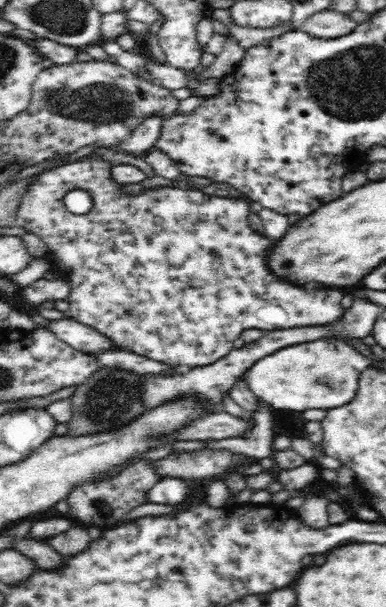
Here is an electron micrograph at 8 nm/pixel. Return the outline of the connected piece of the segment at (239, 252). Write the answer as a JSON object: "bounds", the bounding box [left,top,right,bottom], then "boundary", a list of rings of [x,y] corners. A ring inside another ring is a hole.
{"bounds":[16,158,345,368],"boundary":[[[82,158],[79,161],[63,166],[54,167],[29,179],[27,190],[21,198],[18,211],[16,212],[16,226],[26,228],[34,235],[37,235],[43,242],[47,243],[51,252],[45,258],[53,262],[53,270],[59,272],[62,279],[71,285],[69,309],[66,314],[101,334],[108,336],[122,350],[134,352],[140,356],[146,356],[151,360],[164,362],[169,366],[181,366],[182,368],[195,368],[210,365],[216,360],[227,356],[233,350],[233,341],[239,338],[243,330],[257,328],[262,331],[285,330],[295,327],[326,327],[338,323],[344,315],[345,308],[341,305],[343,294],[335,290],[313,290],[307,292],[303,286],[293,286],[289,282],[279,280],[267,269],[267,248],[273,244],[256,234],[249,227],[249,215],[256,211],[257,205],[250,198],[243,196],[219,197],[207,195],[203,190],[188,189],[182,190],[177,187],[157,187],[147,189],[138,196],[126,196],[119,192],[119,183],[111,177],[111,164],[100,159]],[[72,190],[85,190],[93,199],[93,208],[87,214],[73,214],[63,204],[65,194]]]}

